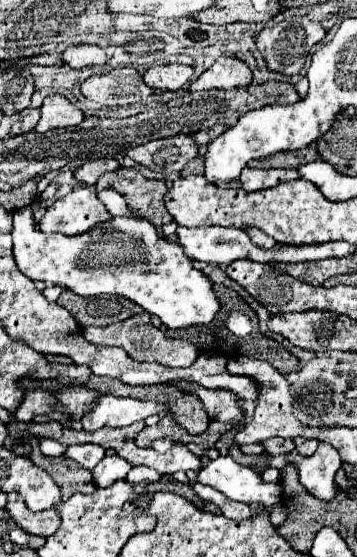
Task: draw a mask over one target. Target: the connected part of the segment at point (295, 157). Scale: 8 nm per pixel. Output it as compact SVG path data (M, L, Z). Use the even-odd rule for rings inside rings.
M313 147L301 149L301 151L283 151L283 153L275 153L267 159L259 159L259 161L249 161L249 167L259 167L259 169L277 169L277 167L287 167L287 169L297 169L303 163L315 161L319 155Z

